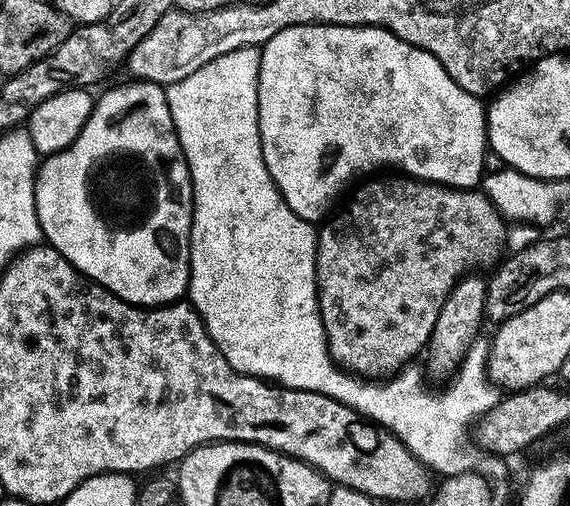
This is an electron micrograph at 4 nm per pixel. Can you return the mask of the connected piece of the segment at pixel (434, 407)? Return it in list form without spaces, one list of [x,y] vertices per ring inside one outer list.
[[[238,48],[229,54],[221,54],[221,58],[213,58],[201,70],[193,70],[189,78],[181,78],[181,82],[166,85],[167,101],[169,102],[169,114],[173,114],[173,126],[175,133],[179,136],[179,145],[183,147],[183,153],[187,159],[187,169],[191,171],[191,189],[195,195],[195,209],[191,219],[191,277],[187,283],[187,296],[192,306],[198,310],[200,318],[203,320],[205,330],[211,336],[211,341],[219,347],[219,352],[237,371],[244,372],[246,376],[258,376],[268,382],[274,382],[276,385],[285,388],[300,388],[306,392],[316,392],[325,394],[345,406],[349,406],[358,412],[360,416],[367,417],[368,420],[376,423],[381,428],[393,433],[397,439],[406,446],[421,461],[426,464],[432,473],[440,477],[459,476],[463,472],[472,471],[481,457],[480,449],[476,441],[469,437],[473,425],[483,416],[494,404],[499,403],[501,399],[500,389],[491,383],[487,376],[487,354],[488,345],[482,342],[475,342],[468,349],[466,356],[458,365],[457,371],[450,377],[451,385],[443,388],[440,392],[430,392],[423,385],[425,372],[422,367],[408,366],[400,368],[394,376],[384,379],[380,382],[375,378],[364,378],[354,375],[350,372],[343,371],[336,364],[335,360],[329,354],[327,349],[327,335],[323,332],[323,323],[319,317],[319,294],[315,287],[315,241],[317,239],[317,228],[312,221],[303,220],[281,198],[269,170],[265,166],[265,158],[261,150],[261,134],[259,133],[259,48]]]

